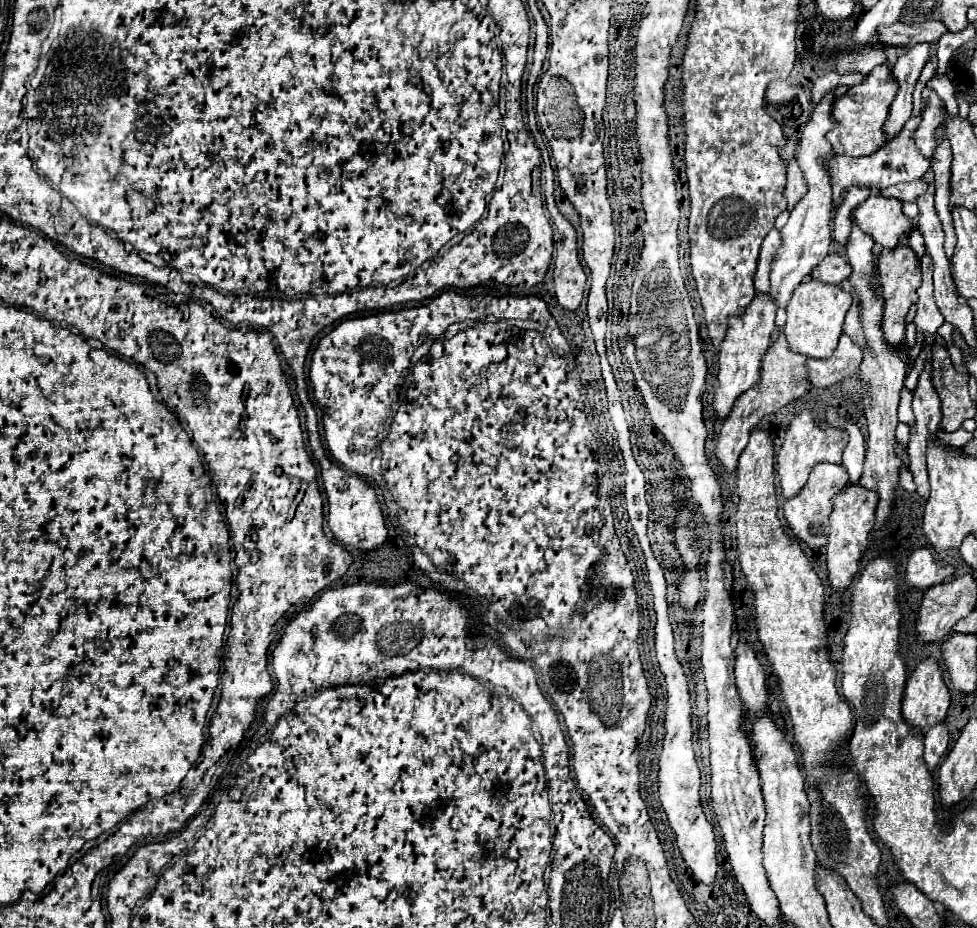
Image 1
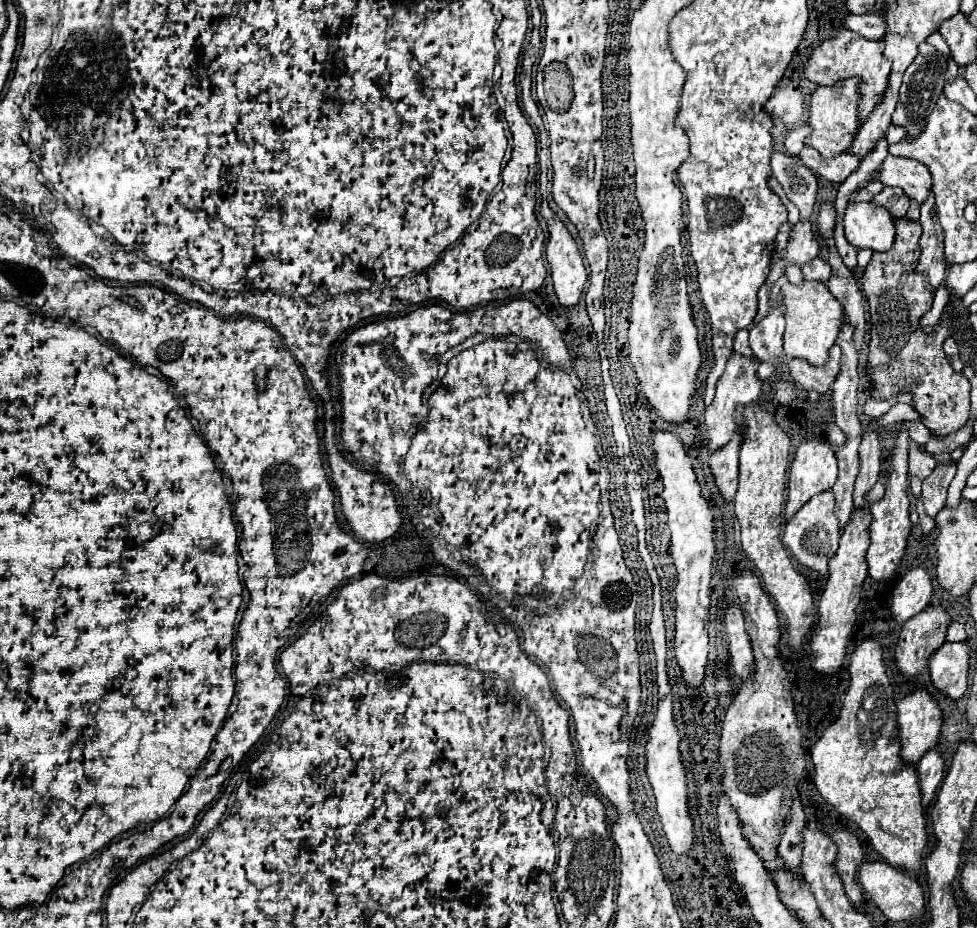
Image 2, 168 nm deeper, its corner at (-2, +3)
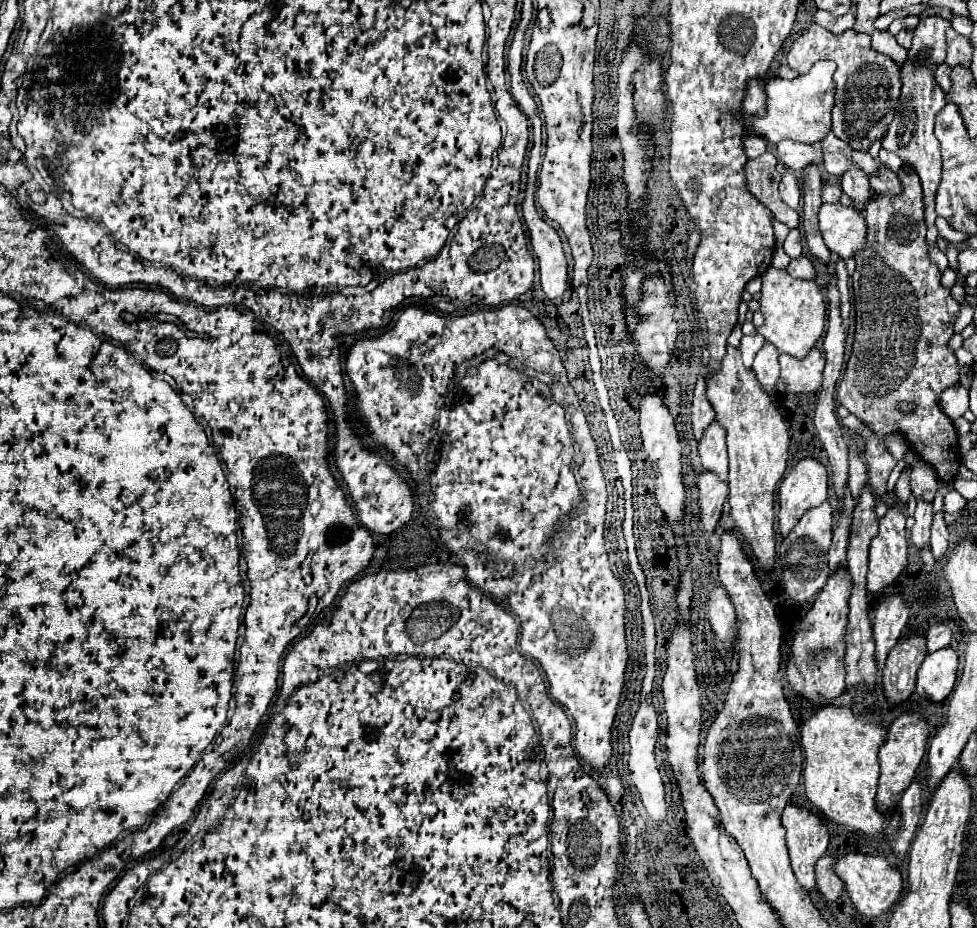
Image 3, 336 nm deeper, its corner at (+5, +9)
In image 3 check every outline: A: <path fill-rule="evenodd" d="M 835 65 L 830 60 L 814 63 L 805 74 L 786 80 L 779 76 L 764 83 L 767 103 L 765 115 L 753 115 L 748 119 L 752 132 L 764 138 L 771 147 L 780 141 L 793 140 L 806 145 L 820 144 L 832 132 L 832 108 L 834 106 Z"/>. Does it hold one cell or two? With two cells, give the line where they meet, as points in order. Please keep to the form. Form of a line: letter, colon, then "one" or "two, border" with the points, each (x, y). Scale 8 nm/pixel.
A: one

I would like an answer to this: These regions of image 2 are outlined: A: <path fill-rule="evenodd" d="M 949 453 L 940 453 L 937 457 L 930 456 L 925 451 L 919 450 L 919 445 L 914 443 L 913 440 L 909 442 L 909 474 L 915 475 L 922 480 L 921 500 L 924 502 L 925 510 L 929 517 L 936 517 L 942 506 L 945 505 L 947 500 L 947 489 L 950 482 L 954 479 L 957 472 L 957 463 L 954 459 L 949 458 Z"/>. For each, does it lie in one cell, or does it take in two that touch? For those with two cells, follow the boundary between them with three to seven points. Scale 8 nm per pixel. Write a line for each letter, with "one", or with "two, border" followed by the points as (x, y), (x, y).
A: two, border (949, 458), (939, 460), (922, 480)

